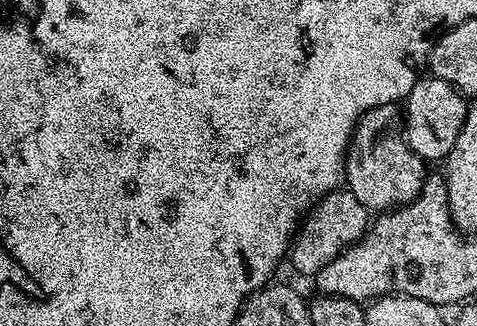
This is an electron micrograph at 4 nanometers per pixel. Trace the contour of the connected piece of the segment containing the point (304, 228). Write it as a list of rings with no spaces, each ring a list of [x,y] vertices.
[[[328,192],[312,205],[306,219],[297,227],[296,235],[292,238],[290,261],[292,260],[293,270],[308,278],[315,277],[316,272],[326,266],[326,262],[332,262],[334,258],[338,258],[338,254],[342,254],[342,250],[359,242],[368,231],[369,223],[368,209],[362,206],[362,202],[358,202],[358,198],[354,198],[352,192]]]

